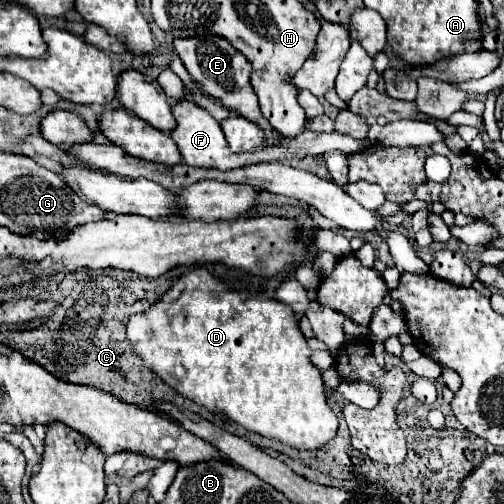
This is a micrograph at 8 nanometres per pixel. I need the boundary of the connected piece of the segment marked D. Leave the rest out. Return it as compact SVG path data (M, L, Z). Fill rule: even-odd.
M191 269L191 271L185 271L185 273L179 277L179 281L177 281L157 303L153 303L147 311L131 315L129 325L127 325L127 337L129 337L129 341L133 343L135 353L137 353L137 355L145 361L145 365L147 365L151 371L155 371L167 385L173 385L181 395L189 397L189 399L195 401L197 405L207 407L209 411L229 415L233 421L237 421L239 425L243 425L247 431L259 433L259 435L269 437L269 439L277 439L277 441L287 443L287 445L291 445L291 447L295 447L295 449L319 449L321 445L325 445L327 441L331 441L331 439L337 435L337 417L335 417L335 413L331 411L331 407L327 405L325 383L323 383L321 371L311 363L313 351L309 349L307 339L303 337L303 333L301 333L301 329L299 329L299 323L297 323L297 319L295 319L293 309L289 309L289 305L285 305L285 303L279 303L279 301L275 301L275 299L269 299L269 297L258 293L252 295L247 291L245 285L241 285L241 287L229 287L227 283L219 281L217 277L213 277L213 273L209 273L209 271Z

